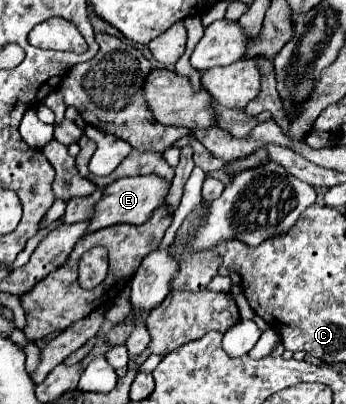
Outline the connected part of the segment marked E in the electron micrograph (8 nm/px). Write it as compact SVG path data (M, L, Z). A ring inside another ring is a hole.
M149 174L149 176L133 176L133 178L119 178L113 184L109 184L103 192L101 202L97 204L97 210L91 218L91 226L89 232L105 228L105 226L113 226L113 224L145 224L151 214L165 204L165 198L169 194L171 182L157 176L157 174Z

